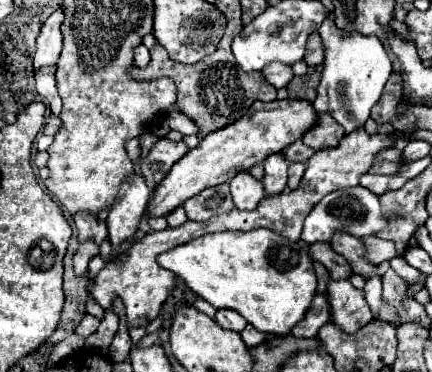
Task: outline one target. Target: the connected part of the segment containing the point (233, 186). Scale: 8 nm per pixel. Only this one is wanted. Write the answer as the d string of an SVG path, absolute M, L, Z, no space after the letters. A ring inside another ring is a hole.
M248 170L238 172L230 180L230 190L232 190L234 204L240 210L254 210L260 204L260 200L266 196L262 182L256 180Z

